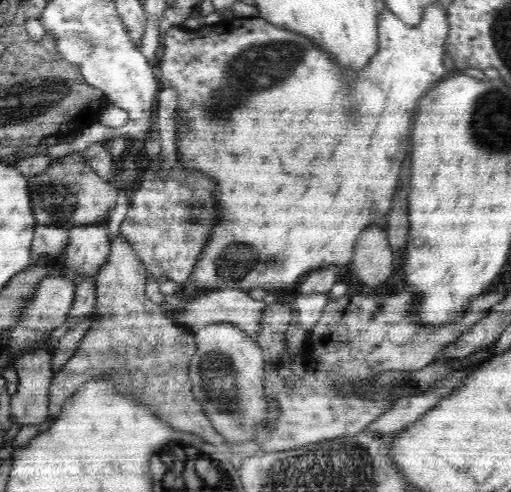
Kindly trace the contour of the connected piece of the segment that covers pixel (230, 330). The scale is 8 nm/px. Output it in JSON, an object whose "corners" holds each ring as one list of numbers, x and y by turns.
{"corners":[[231,324,206,325,194,334,197,348,189,363,189,381,193,399,200,404,204,415,212,422,212,427,224,437,228,443,243,444,250,442,256,425,266,423,268,419,268,400,264,398,265,359,262,348,245,331]]}

